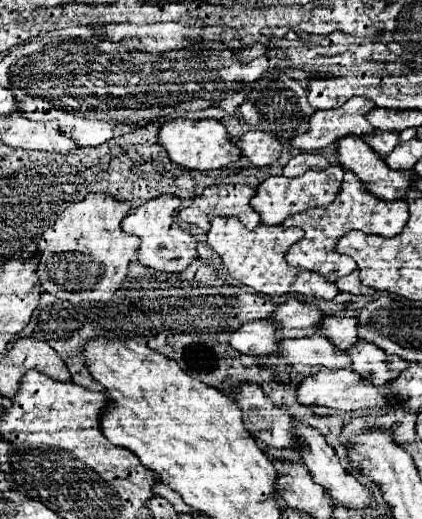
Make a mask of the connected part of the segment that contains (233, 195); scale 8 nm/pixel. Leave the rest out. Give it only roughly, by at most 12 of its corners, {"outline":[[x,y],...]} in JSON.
{"outline":[[212,185],[178,219],[206,233],[212,217],[238,217],[248,229],[260,217],[248,185]]}

